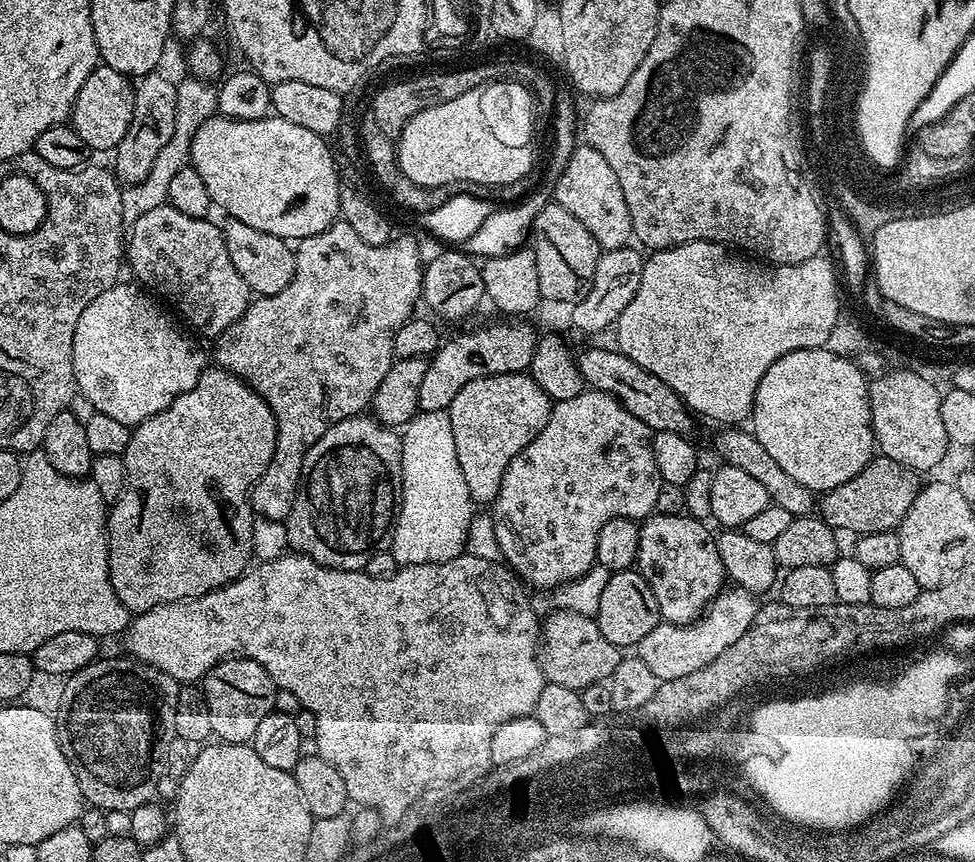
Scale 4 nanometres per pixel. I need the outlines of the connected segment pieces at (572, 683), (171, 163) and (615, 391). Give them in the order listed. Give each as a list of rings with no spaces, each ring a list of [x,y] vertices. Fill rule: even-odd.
[[[569,608],[555,610],[543,617],[538,641],[540,669],[545,681],[558,686],[585,690],[591,684],[600,684],[612,677],[622,659],[621,649],[615,648],[598,630],[595,619],[572,612]]]
[[[187,78],[177,83],[177,121],[174,122],[174,134],[169,142],[158,153],[158,158],[154,159],[154,164],[150,168],[144,181],[125,187],[122,191],[122,210],[125,221],[131,222],[138,219],[146,210],[154,210],[154,206],[162,206],[168,203],[168,191],[170,181],[174,174],[182,170],[190,160],[192,151],[192,139],[197,130],[209,120],[217,115],[216,107],[217,89],[209,81]]]
[[[584,348],[580,352],[580,357],[578,355],[575,357],[574,363],[578,366],[585,385],[591,391],[615,396],[621,406],[630,410],[630,414],[634,414],[638,422],[651,428],[653,433],[673,432],[691,437],[694,416],[682,397],[673,388],[666,386],[666,382],[650,374],[650,370],[638,366],[638,362],[626,358],[626,354],[622,354],[619,350],[609,348]]]

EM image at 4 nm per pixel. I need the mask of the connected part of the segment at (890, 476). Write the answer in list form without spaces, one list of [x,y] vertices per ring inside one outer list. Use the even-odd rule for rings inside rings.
[[[880,454],[869,460],[861,472],[850,478],[850,482],[842,482],[842,486],[834,486],[823,493],[818,500],[818,515],[831,528],[845,528],[851,534],[890,532],[899,529],[910,506],[914,506],[921,487],[922,480],[916,469],[902,466]]]

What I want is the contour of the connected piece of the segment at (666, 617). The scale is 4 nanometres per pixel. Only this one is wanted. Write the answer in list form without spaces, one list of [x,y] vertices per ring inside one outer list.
[[[653,514],[640,524],[638,554],[635,567],[646,578],[654,598],[658,598],[661,621],[691,624],[699,620],[708,605],[725,591],[726,577],[714,532],[693,516],[661,516]]]

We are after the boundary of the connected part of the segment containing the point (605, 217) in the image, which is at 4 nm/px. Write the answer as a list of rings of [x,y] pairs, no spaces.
[[[586,142],[572,149],[570,162],[566,162],[562,174],[554,181],[554,200],[590,230],[601,249],[622,248],[633,239],[630,209],[626,207],[622,186],[618,186],[618,178],[606,158]]]

